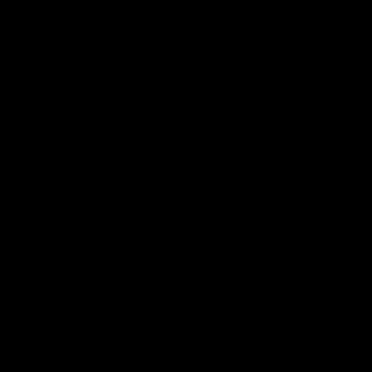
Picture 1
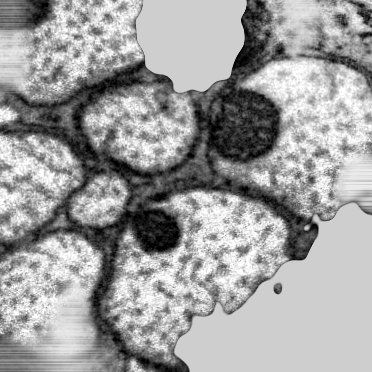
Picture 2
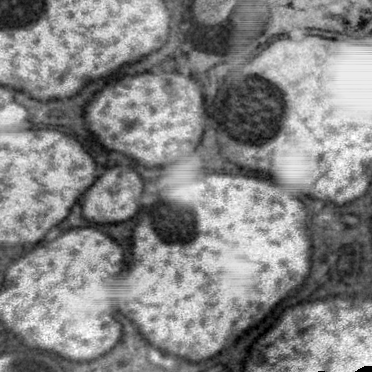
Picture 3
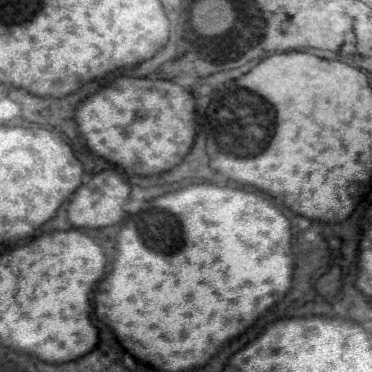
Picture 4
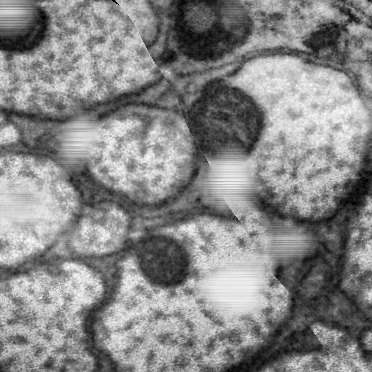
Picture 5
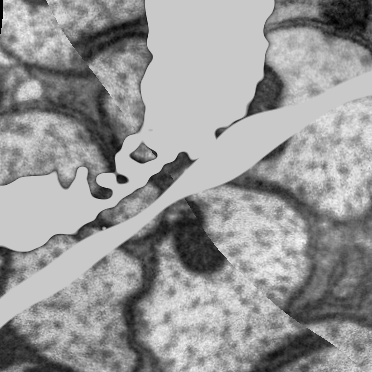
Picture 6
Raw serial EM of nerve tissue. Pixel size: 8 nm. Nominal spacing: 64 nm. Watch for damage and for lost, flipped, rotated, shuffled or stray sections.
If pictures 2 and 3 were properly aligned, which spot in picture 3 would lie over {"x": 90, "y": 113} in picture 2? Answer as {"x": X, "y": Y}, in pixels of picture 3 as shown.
{"x": 98, "y": 109}

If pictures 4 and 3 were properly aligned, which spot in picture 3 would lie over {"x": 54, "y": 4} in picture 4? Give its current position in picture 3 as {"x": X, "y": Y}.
{"x": 54, "y": 3}

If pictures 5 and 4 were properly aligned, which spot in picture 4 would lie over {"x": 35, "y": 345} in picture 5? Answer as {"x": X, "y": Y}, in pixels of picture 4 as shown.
{"x": 36, "y": 317}

